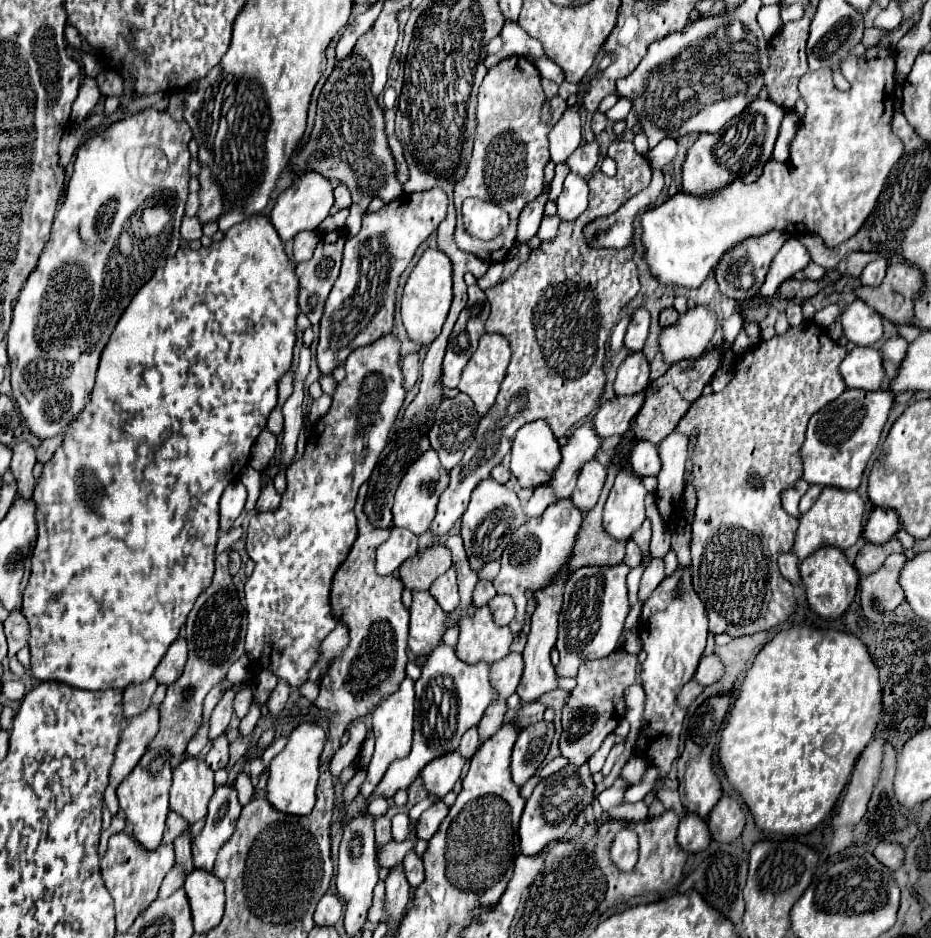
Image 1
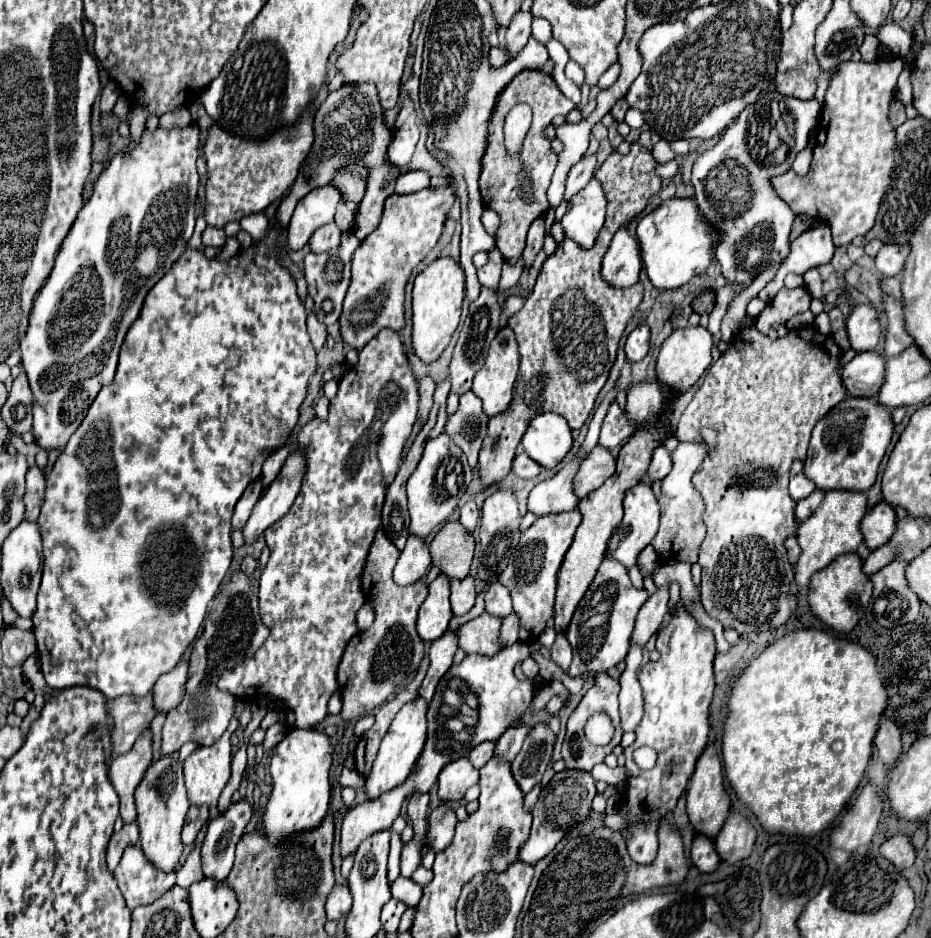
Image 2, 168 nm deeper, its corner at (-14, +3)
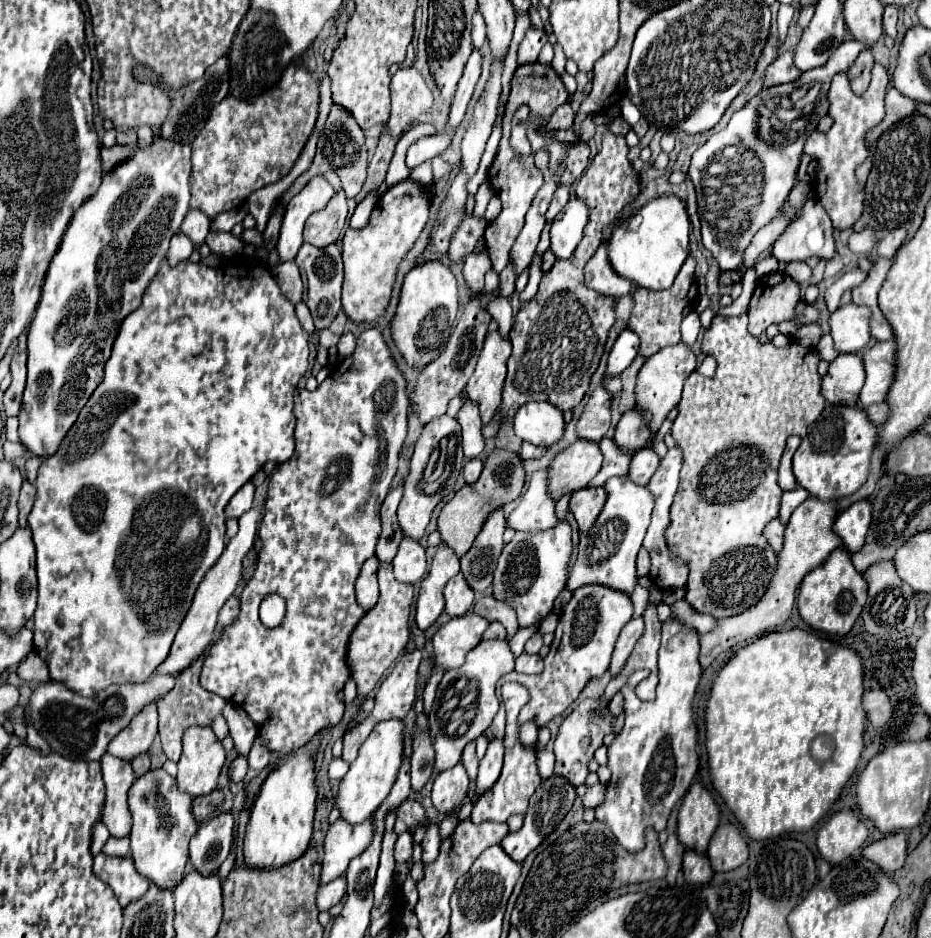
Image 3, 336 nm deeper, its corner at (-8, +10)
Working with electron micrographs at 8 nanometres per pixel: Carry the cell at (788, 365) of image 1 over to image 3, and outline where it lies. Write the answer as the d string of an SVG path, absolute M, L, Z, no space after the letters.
M717 315L703 335L703 353L717 357L717 371L713 377L699 373L689 375L679 403L679 415L673 421L671 435L683 451L681 485L671 505L671 525L667 529L667 543L675 557L689 563L687 603L715 619L733 617L753 607L767 591L769 581L777 571L777 553L763 535L765 525L779 515L779 501L783 489L777 483L777 469L785 443L791 435L807 433L807 427L819 417L825 407L821 395L821 377L817 365L821 361L813 347L789 339L785 347L761 343L749 335L745 315L721 317Z

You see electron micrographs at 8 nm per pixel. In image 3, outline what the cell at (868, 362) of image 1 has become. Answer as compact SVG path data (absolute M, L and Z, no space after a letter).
M841 353L831 361L827 375L823 377L823 397L829 403L855 405L857 395L865 381L863 359L857 353Z

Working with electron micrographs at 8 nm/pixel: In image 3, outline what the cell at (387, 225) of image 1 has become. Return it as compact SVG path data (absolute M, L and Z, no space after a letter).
M405 179L389 187L381 195L367 227L359 229L357 233L353 229L345 231L343 235L343 263L345 263L343 311L349 321L373 323L385 313L385 309L389 307L397 267L415 245L423 227L427 225L429 209L431 209L429 191L423 189L419 183L415 183L413 179Z

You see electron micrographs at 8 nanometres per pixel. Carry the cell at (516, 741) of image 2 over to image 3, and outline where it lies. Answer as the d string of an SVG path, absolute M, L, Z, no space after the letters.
M489 739L487 753L485 753L485 757L479 763L477 789L475 789L477 793L485 793L497 781L497 777L501 773L501 765L503 765L503 753L505 753L503 739Z

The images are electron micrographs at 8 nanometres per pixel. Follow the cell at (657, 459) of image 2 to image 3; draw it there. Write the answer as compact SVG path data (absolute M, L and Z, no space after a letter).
M639 449L633 459L631 459L631 467L629 467L629 477L637 483L637 485L647 485L649 479L653 477L653 473L659 467L659 457L653 449Z

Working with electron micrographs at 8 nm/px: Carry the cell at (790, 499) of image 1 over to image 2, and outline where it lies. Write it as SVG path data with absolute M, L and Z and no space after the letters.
M795 460L791 464L791 482L789 482L791 498L797 502L801 498L807 498L813 490L815 490L815 484L811 480L807 480L807 476L803 474L803 462Z

